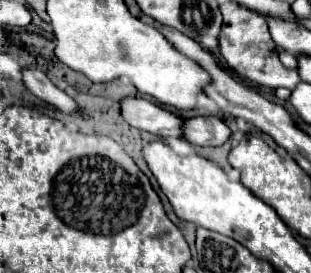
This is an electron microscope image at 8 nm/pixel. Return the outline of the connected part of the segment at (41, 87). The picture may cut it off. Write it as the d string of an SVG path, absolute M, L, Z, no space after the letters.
M22 68L22 82L24 86L38 98L42 98L44 102L60 108L62 112L66 114L74 114L76 112L76 104L74 100L70 100L68 94L64 94L60 88L56 88L48 76L40 70L28 70L28 68Z

